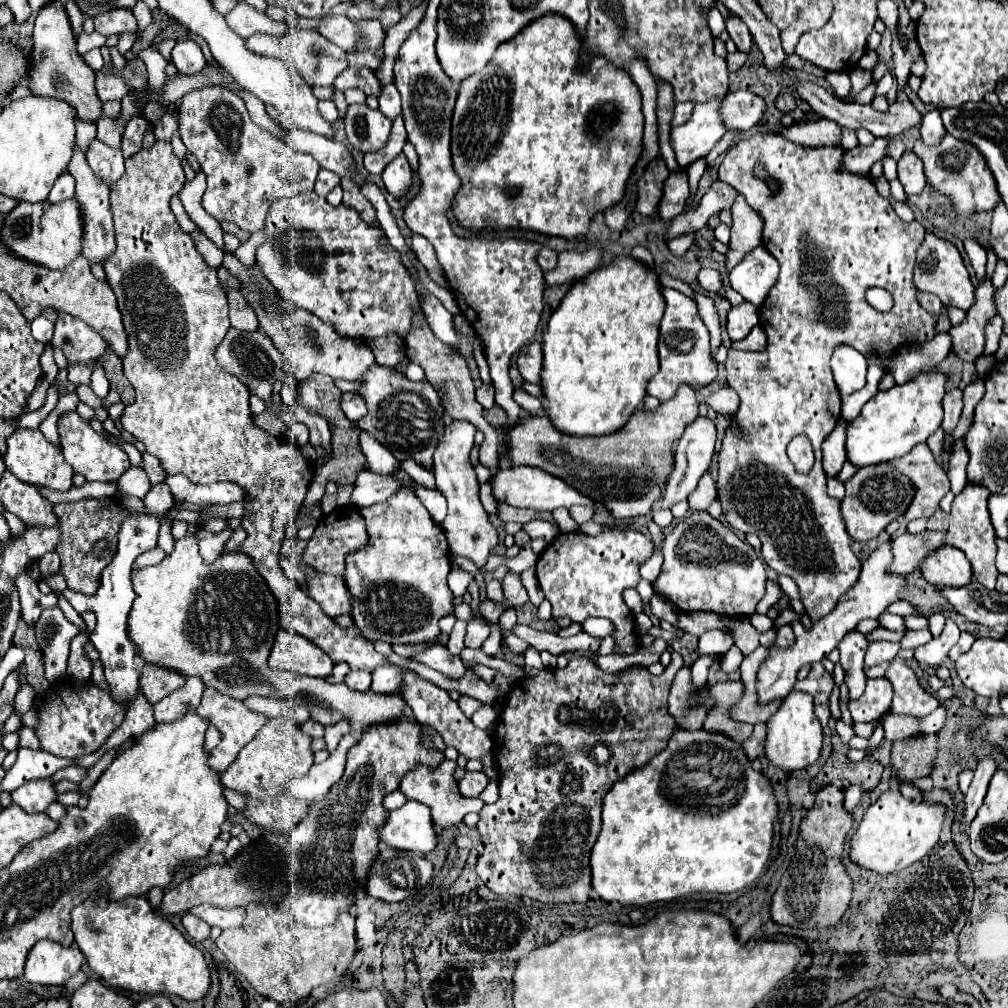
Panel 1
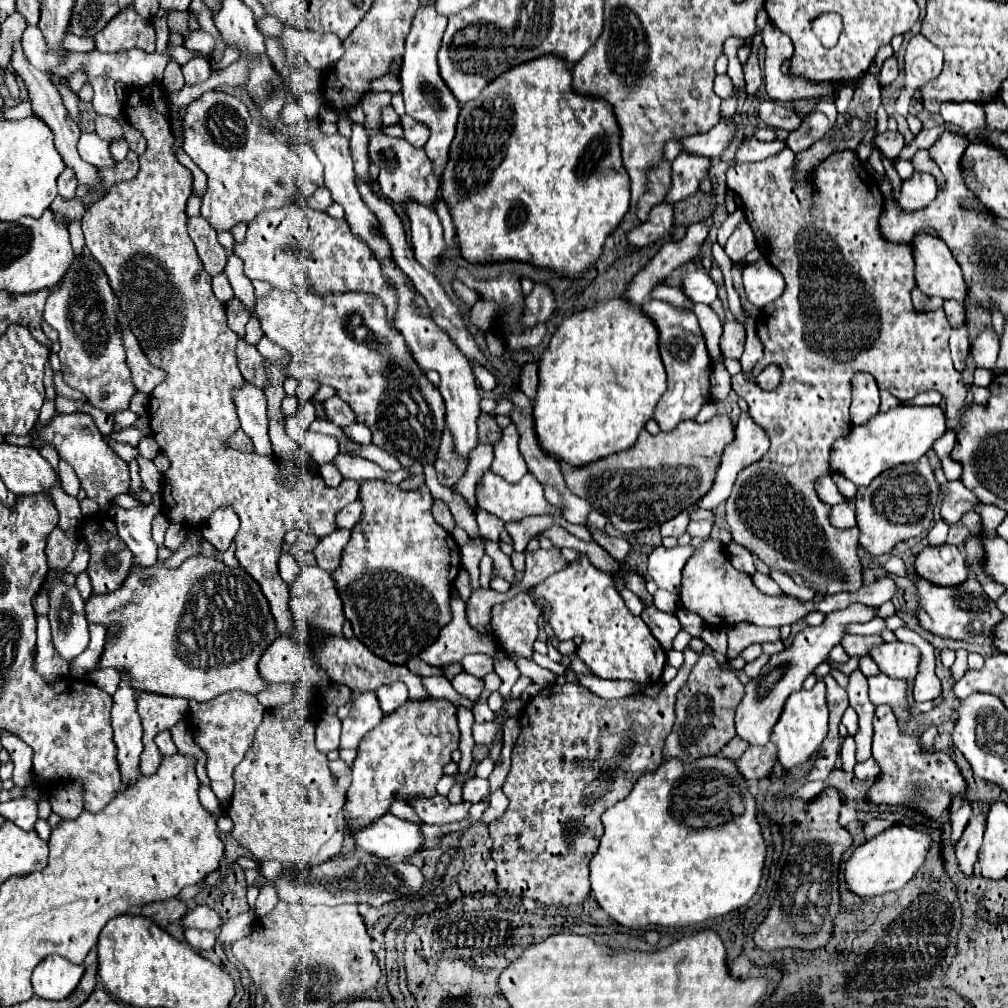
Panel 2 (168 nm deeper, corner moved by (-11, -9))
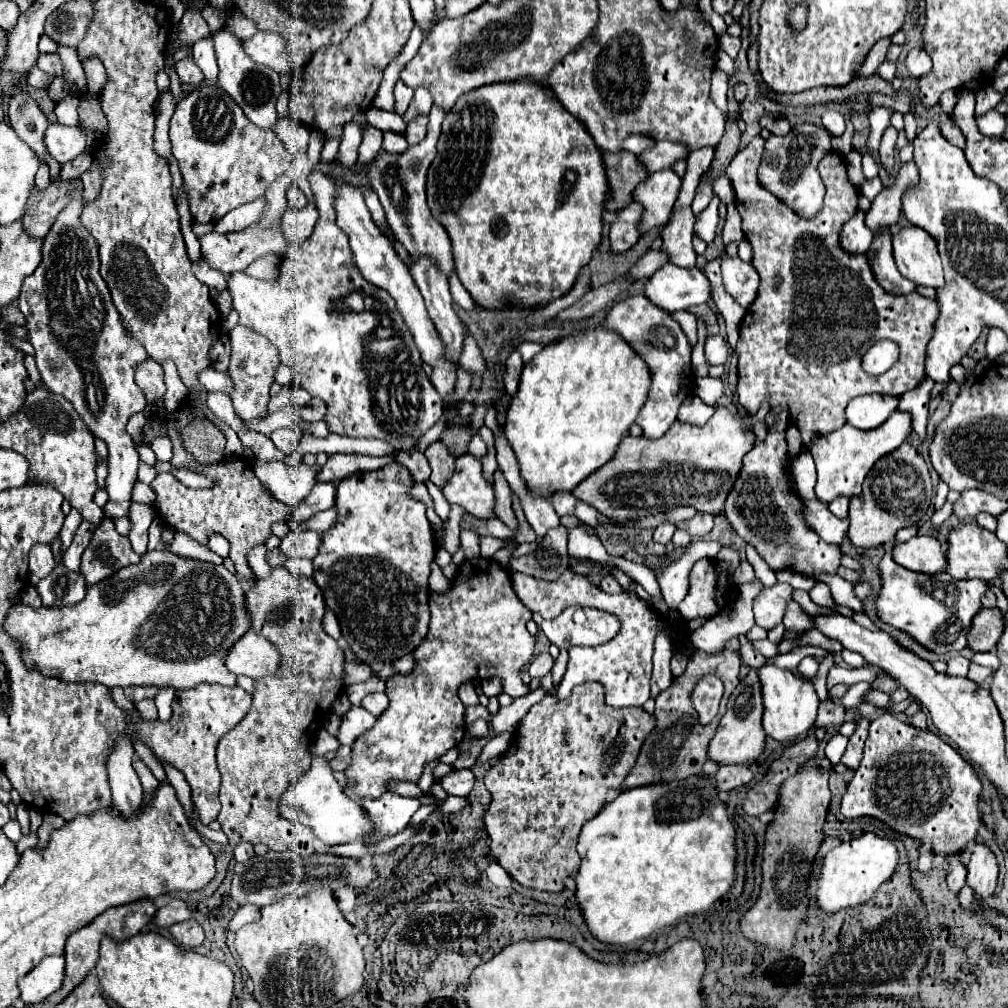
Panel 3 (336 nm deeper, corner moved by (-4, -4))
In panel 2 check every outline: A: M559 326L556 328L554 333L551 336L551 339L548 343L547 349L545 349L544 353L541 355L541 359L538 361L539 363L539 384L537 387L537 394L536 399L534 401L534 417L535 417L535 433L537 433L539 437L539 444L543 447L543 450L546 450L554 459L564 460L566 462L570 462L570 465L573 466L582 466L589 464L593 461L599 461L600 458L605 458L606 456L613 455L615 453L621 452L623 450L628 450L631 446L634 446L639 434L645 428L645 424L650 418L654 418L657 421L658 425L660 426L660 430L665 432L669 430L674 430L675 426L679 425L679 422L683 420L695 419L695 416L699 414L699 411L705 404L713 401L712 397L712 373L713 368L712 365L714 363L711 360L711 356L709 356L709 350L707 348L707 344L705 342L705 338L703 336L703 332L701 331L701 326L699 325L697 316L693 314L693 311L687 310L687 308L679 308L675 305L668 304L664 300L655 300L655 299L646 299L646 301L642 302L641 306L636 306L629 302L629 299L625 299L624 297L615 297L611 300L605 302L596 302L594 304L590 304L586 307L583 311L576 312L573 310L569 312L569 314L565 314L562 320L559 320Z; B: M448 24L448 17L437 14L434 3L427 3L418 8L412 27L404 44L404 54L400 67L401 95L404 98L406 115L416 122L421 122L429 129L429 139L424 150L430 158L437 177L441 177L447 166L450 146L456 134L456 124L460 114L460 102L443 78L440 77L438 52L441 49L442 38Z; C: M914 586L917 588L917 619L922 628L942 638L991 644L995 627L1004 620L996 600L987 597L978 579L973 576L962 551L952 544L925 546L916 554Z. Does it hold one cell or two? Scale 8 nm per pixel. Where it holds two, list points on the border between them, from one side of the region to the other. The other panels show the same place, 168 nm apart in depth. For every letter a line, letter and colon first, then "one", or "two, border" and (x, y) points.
A: two, border (641, 306), (658, 330), (658, 350), (667, 384), (656, 403), (652, 417)
B: one
C: two, border (917, 576), (943, 586), (958, 585), (967, 577), (972, 576)

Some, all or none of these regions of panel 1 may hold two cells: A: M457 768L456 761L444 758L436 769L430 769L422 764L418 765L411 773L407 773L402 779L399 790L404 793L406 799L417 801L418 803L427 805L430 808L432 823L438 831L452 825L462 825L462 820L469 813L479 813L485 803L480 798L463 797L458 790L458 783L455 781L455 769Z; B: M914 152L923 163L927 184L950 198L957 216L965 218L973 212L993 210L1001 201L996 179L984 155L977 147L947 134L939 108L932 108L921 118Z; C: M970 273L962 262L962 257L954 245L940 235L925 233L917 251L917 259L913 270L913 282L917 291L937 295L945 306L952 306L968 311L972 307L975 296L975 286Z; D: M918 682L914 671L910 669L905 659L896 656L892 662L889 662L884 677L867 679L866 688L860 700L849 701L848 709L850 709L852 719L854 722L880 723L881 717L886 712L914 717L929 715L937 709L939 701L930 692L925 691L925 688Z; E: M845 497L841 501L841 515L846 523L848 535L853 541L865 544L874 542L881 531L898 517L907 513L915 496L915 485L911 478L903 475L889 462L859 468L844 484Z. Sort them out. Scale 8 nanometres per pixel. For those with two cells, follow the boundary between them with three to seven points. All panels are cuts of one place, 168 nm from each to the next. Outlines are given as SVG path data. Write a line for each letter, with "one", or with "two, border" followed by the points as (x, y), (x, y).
A: one
B: two, border (946, 133), (935, 145), (925, 144), (917, 137)
C: one
D: two, border (884, 676), (892, 690), (889, 711)
E: one

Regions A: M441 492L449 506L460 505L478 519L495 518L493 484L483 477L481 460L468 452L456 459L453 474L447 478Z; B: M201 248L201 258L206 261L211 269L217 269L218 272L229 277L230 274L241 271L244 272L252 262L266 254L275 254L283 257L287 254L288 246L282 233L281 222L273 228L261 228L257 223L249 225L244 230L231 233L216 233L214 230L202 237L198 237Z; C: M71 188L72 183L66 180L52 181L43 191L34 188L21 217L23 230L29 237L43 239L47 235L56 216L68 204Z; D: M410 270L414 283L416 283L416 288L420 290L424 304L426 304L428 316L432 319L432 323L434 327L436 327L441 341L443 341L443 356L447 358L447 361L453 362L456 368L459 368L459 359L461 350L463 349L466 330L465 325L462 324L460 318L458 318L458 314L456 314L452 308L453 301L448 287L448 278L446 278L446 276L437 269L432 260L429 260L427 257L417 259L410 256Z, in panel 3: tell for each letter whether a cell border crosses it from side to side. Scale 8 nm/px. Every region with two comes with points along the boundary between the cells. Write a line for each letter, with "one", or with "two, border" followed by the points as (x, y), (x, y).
A: one
B: one
C: one
D: one

